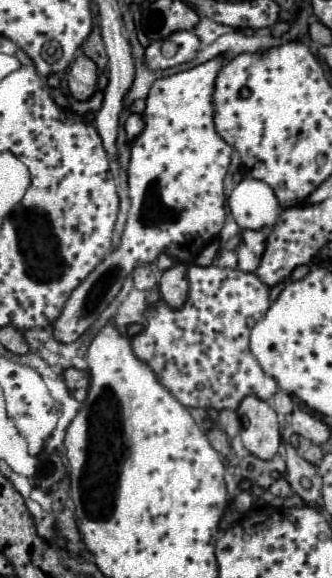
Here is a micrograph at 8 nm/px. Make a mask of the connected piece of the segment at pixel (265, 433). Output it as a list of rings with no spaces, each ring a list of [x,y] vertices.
[[[246,396],[238,408],[238,414],[250,420],[240,434],[244,446],[254,456],[270,460],[280,446],[280,424],[274,408],[256,396]]]

